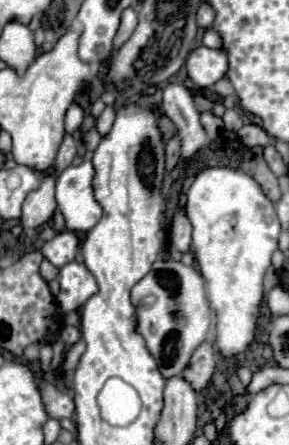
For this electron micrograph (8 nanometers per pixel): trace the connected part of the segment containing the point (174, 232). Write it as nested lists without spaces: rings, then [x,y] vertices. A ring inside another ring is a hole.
[[[178,209],[174,215],[174,221],[170,225],[170,247],[178,249],[178,251],[188,251],[190,243],[192,243],[192,225],[188,223],[186,211]]]

